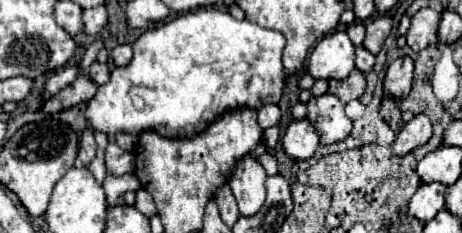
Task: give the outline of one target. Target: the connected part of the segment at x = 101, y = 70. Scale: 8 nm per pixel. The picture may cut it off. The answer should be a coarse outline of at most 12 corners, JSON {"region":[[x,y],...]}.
{"region":[[94,62],[88,78],[94,84],[106,84],[110,70],[106,64]]}

